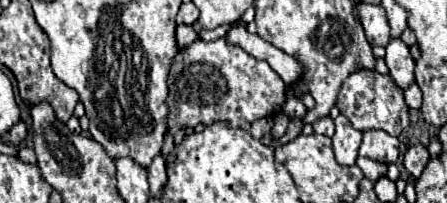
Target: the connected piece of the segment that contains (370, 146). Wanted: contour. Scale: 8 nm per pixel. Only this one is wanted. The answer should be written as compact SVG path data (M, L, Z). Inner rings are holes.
M365 131L359 147L358 155L369 157L379 163L395 163L399 157L399 139L391 137L385 131Z

